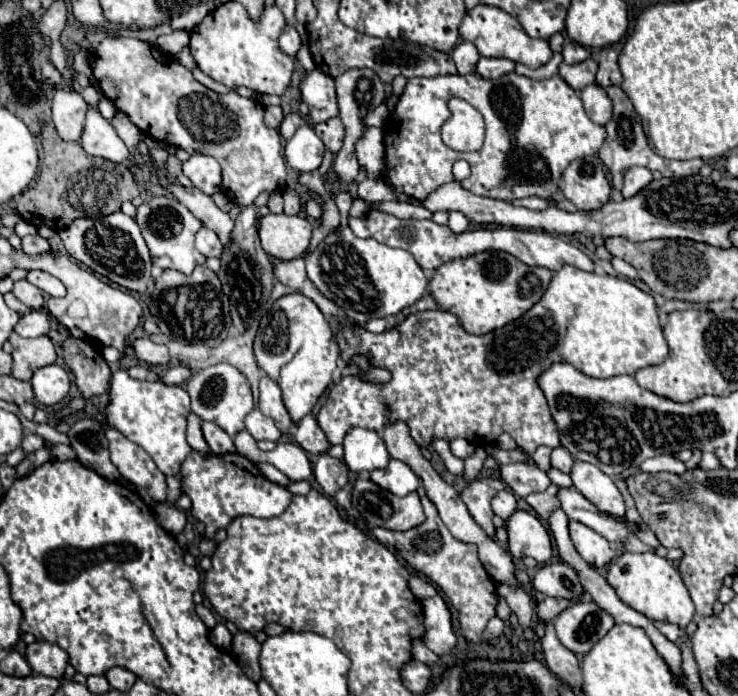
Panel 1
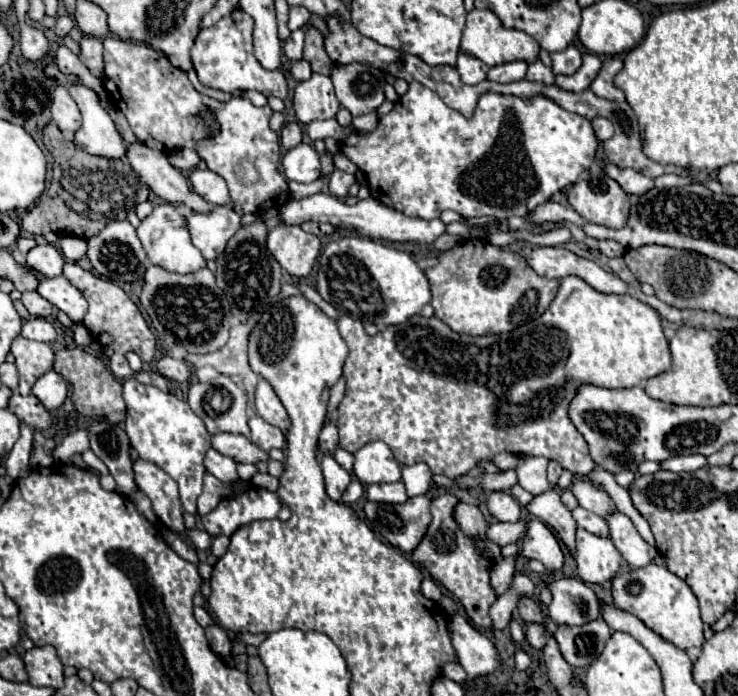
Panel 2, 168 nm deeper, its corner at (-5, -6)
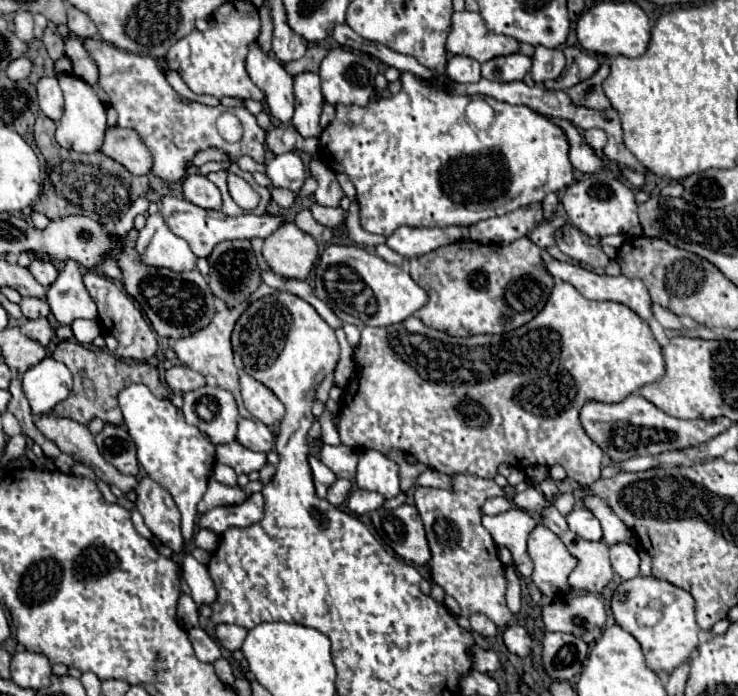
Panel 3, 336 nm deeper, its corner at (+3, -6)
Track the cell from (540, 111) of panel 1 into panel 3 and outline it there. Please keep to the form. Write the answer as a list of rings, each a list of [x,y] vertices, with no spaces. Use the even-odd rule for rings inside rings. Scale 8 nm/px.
[[[408,72],[400,74],[400,82],[402,90],[396,96],[382,98],[376,94],[378,100],[368,102],[364,108],[336,106],[336,120],[320,134],[320,160],[336,172],[344,170],[354,182],[360,222],[366,232],[388,236],[402,224],[414,228],[470,226],[520,206],[542,202],[548,192],[558,192],[572,184],[574,168],[568,158],[568,138],[564,138],[560,126],[540,112],[486,96],[484,100],[494,108],[496,118],[488,130],[478,130],[464,116],[470,96],[454,96],[426,88]],[[482,210],[492,214],[478,216]]]

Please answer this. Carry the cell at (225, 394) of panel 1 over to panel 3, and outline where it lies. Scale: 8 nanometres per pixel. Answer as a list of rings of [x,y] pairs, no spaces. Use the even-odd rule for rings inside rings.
[[[202,386],[184,394],[182,406],[188,424],[196,426],[212,444],[236,438],[238,408],[232,392],[218,386]]]

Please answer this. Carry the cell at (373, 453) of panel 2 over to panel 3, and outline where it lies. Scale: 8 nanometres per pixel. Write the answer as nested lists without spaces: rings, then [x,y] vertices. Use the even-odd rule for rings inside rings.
[[[362,450],[358,458],[356,484],[362,490],[374,490],[386,498],[394,498],[400,492],[398,464],[378,450]]]

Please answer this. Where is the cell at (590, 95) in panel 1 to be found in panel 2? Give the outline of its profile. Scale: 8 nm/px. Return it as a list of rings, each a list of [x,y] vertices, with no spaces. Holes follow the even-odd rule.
[[[594,118],[592,120],[592,128],[594,128],[594,134],[600,142],[606,142],[608,138],[612,138],[614,134],[614,128],[612,128],[612,122],[608,122],[606,118]]]

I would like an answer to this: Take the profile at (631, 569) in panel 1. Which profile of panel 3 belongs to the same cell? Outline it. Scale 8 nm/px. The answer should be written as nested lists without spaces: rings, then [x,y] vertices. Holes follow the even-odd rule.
[[[636,576],[628,582],[622,580],[614,590],[610,610],[616,624],[640,642],[646,662],[654,672],[670,674],[698,648],[700,628],[694,618],[694,598],[666,580],[656,576]]]

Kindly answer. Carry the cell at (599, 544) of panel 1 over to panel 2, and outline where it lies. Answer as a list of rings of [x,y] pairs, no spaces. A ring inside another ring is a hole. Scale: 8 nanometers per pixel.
[[[576,528],[576,568],[582,582],[604,584],[620,570],[620,552],[610,538],[588,534]]]

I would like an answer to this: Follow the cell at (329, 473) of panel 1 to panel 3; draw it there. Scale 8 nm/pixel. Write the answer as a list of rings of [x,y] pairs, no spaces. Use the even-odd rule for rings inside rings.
[[[310,456],[310,468],[312,468],[312,474],[314,474],[314,486],[316,486],[316,494],[320,498],[326,498],[326,492],[328,488],[336,482],[336,474],[324,464],[320,462],[316,456]]]

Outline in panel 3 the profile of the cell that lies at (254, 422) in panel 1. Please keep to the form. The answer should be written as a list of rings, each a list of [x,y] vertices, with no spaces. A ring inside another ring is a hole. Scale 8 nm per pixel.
[[[240,418],[236,440],[254,452],[270,452],[274,448],[274,432],[260,420]]]

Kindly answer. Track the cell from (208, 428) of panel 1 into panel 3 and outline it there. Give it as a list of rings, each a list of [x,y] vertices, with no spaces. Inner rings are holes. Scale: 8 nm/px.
[[[238,440],[216,446],[216,460],[228,464],[236,470],[236,474],[250,474],[252,470],[260,470],[266,464],[266,454],[252,452],[244,448]]]

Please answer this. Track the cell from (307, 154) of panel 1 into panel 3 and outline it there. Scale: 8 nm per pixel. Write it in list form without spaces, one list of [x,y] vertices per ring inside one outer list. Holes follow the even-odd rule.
[[[296,150],[280,154],[272,158],[270,164],[266,164],[266,174],[272,180],[276,188],[288,188],[288,190],[300,190],[306,178],[306,166]]]

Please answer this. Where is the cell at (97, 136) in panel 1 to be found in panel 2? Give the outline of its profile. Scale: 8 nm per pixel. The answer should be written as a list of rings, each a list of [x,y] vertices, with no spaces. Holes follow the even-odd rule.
[[[80,82],[70,84],[68,92],[82,112],[82,126],[74,134],[76,146],[80,146],[88,154],[104,158],[126,156],[126,144],[114,128],[108,112],[102,108],[98,94]]]

